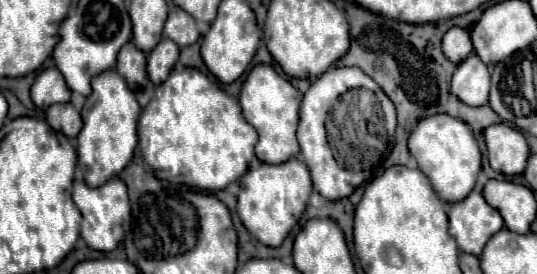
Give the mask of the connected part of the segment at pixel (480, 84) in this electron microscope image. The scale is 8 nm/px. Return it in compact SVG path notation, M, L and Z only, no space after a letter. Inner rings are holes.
M471 53L463 63L457 65L457 71L453 73L451 91L471 107L485 105L489 99L489 87L491 77L487 71L487 65L481 63L481 59Z

